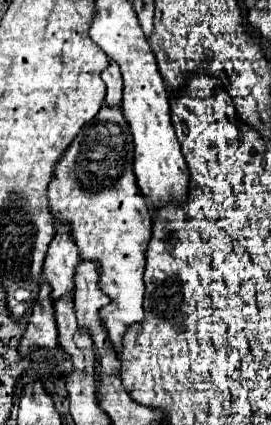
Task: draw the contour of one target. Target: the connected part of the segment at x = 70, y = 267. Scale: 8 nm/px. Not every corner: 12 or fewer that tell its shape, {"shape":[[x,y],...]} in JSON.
{"shape":[[59,226],[43,264],[51,298],[75,292],[81,262]]}

